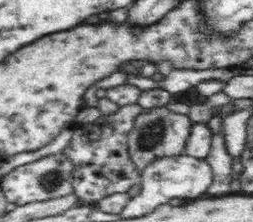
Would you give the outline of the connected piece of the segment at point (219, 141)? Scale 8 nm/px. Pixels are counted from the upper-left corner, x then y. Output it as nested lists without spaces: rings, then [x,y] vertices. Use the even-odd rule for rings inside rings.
[[[223,133],[213,135],[208,156],[205,161],[211,165],[212,171],[214,171],[214,183],[210,185],[208,195],[230,193],[230,183],[234,181],[232,169],[234,169],[235,159],[227,152]]]

